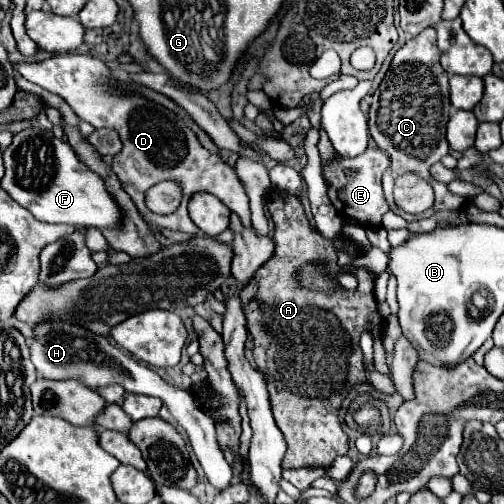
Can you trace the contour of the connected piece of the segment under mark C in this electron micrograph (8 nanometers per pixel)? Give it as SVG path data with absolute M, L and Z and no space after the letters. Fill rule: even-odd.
M434 28L424 30L424 34L418 34L416 38L408 40L392 58L390 70L382 78L378 90L374 92L374 110L370 110L368 126L374 142L382 152L390 156L390 168L382 176L382 186L386 200L390 204L390 210L400 214L406 220L418 220L418 216L402 212L392 198L394 180L402 174L414 172L428 180L434 188L436 202L432 206L432 212L438 210L462 210L466 208L466 198L456 196L448 190L448 186L432 180L428 168L438 162L444 154L448 154L448 142L446 142L446 122L450 118L450 98L448 98L448 74L440 68L440 50L436 46L436 32Z

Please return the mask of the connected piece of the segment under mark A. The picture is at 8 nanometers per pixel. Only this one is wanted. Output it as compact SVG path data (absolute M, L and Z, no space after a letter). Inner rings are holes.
M268 190L266 194L266 208L274 220L274 256L264 262L256 274L252 276L252 282L258 284L254 300L246 304L246 328L248 334L256 340L254 344L264 348L264 374L268 380L268 392L270 392L270 406L276 420L276 426L286 438L288 450L284 456L284 468L300 468L300 466L332 466L332 462L338 456L348 454L348 436L342 430L342 424L338 422L338 412L342 408L344 398L348 396L350 386L366 382L366 368L362 362L362 350L360 350L360 336L362 332L370 332L376 322L380 328L380 336L384 338L384 318L378 316L378 302L374 296L374 282L376 274L372 274L366 266L338 266L338 248L346 252L352 258L362 256L362 250L352 240L338 236L336 240L324 238L318 230L314 230L304 214L304 206L298 196L280 192L280 190ZM316 264L324 270L324 276L328 280L336 280L340 274L354 274L358 280L356 290L348 290L336 282L336 286L328 292L304 288L300 284L300 268Z

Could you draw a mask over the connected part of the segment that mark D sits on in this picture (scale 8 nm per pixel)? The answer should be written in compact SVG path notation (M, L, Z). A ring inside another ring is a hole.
M58 54L44 62L34 64L24 62L16 64L14 68L28 82L62 96L68 102L68 106L78 114L80 120L92 124L94 128L112 128L120 134L122 152L114 156L112 170L120 178L122 188L130 194L130 198L134 200L136 208L140 210L146 222L196 234L198 228L190 220L186 204L194 192L210 192L218 196L232 212L236 212L242 218L242 224L250 226L248 196L236 172L228 164L224 164L218 154L206 150L200 144L196 132L188 128L186 122L176 112L166 110L164 106L148 100L142 94L124 92L120 88L120 80L110 72L110 68L100 58L84 54ZM162 180L172 180L182 190L182 206L178 206L178 210L166 216L150 212L144 204L144 192Z

